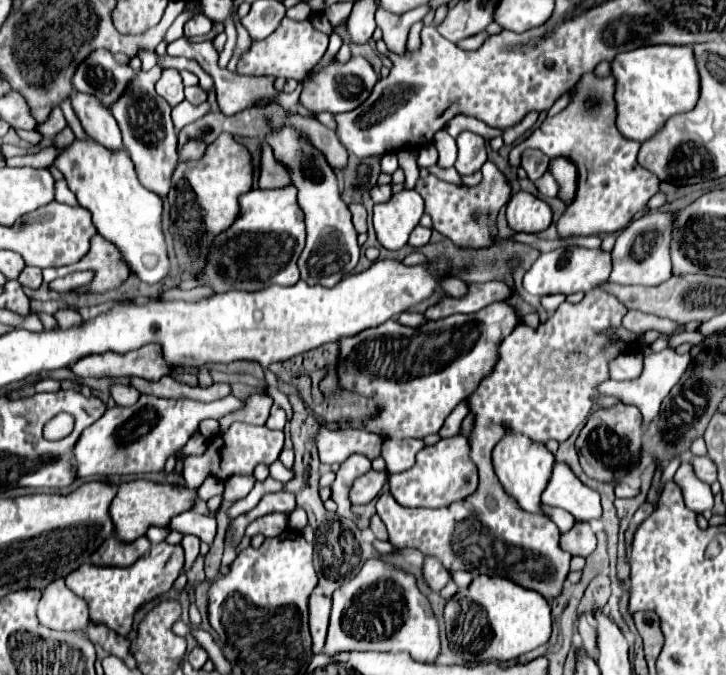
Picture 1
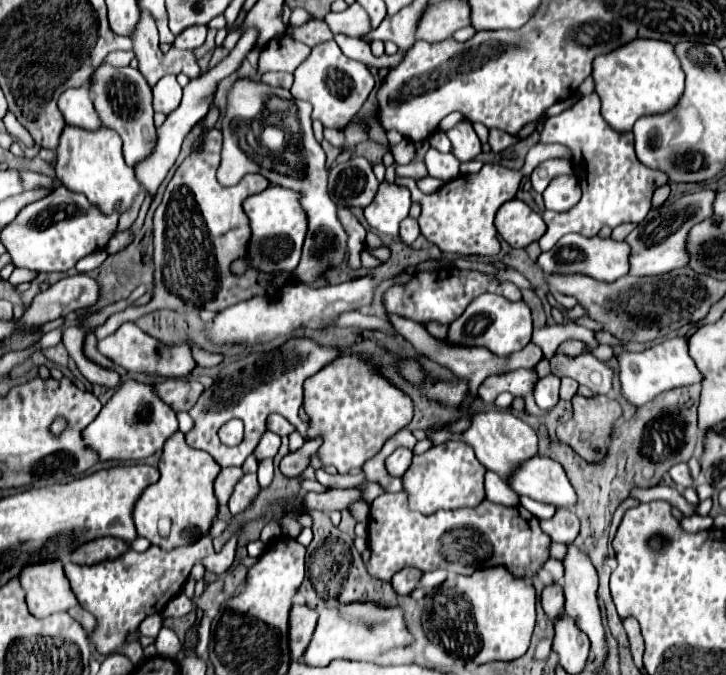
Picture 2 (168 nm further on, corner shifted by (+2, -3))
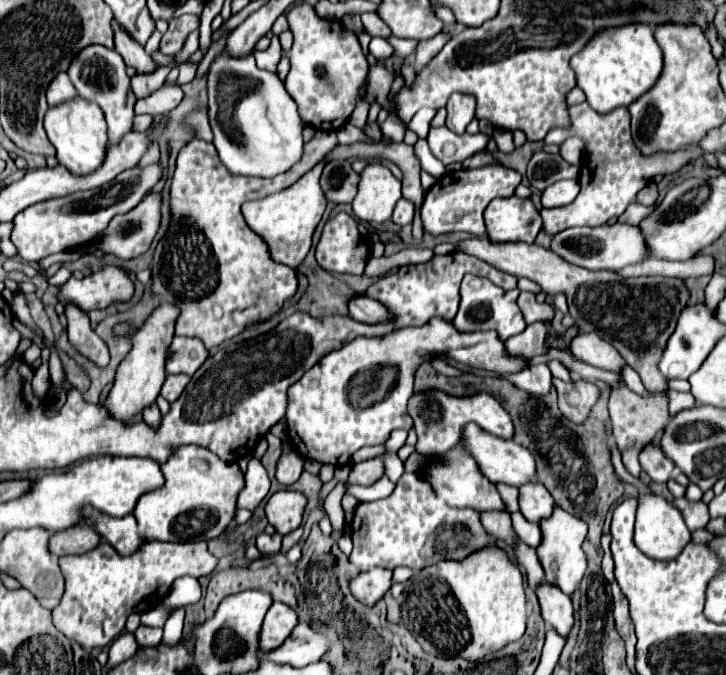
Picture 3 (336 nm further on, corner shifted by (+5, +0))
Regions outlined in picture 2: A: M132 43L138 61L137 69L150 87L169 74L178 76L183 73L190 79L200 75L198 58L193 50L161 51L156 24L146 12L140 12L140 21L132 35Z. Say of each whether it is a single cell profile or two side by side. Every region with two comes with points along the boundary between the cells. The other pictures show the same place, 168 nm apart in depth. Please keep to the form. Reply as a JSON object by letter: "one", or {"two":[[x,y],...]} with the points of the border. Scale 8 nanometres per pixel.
{"A":"one"}

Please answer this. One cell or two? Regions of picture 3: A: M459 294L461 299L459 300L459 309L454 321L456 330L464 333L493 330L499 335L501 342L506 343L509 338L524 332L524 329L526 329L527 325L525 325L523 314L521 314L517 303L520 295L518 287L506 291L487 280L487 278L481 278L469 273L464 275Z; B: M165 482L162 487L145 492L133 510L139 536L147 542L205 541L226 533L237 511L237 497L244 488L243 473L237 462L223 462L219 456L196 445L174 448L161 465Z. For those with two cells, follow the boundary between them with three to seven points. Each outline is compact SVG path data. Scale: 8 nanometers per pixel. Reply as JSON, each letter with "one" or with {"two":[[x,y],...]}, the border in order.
{"A":"one","B":"one"}

